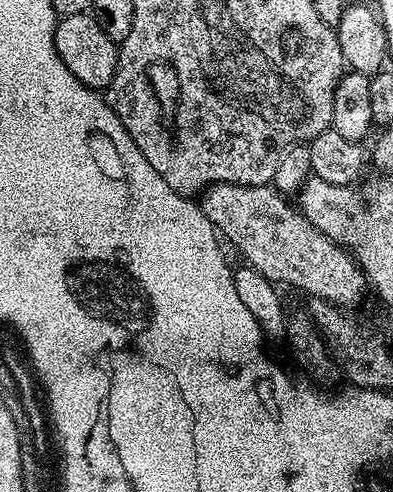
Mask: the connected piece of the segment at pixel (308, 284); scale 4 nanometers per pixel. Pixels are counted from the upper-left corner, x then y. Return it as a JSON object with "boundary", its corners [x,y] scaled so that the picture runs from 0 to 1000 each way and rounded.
{"boundary":[[[534,374],[529,382],[522,384],[517,396],[509,400],[506,413],[517,435],[532,449],[542,455],[545,465],[565,482],[573,480],[583,486],[583,496],[616,520],[621,535],[636,545],[659,549],[659,557],[669,557],[684,569],[692,569],[697,579],[718,581],[715,577],[738,577],[746,585],[758,585],[766,593],[779,593],[779,604],[794,606],[799,610],[827,610],[837,618],[850,618],[858,626],[873,626],[880,630],[906,628],[906,618],[916,614],[929,602],[929,585],[934,593],[934,571],[929,567],[929,555],[919,551],[916,541],[908,539],[906,528],[888,518],[878,506],[865,504],[852,492],[842,492],[842,484],[832,484],[832,476],[822,476],[802,459],[791,459],[791,451],[781,451],[781,443],[766,431],[763,421],[733,415],[728,400],[718,392],[707,390],[702,382],[687,378],[684,374],[672,374],[669,378],[608,378],[606,374]]]}

